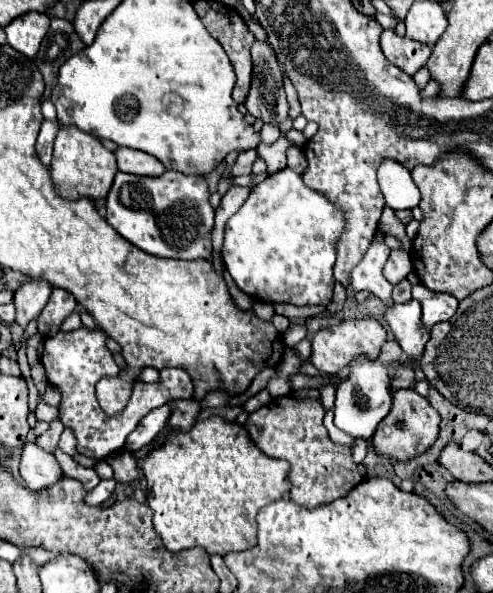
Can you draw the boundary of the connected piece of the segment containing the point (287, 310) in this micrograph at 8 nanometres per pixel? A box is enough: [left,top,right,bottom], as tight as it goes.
[274,304,326,322]

